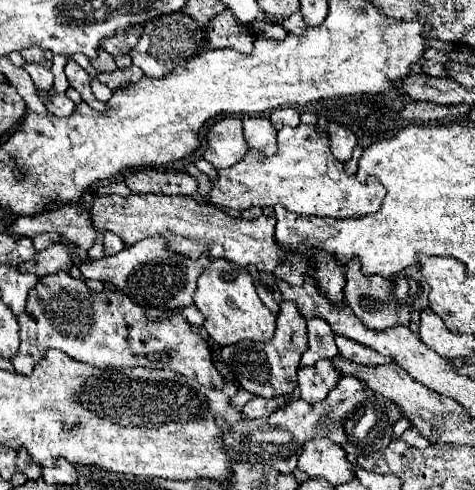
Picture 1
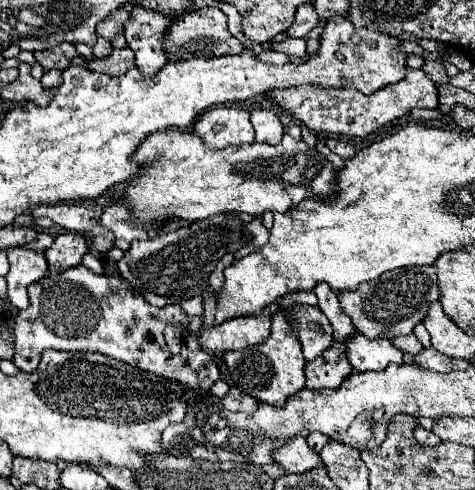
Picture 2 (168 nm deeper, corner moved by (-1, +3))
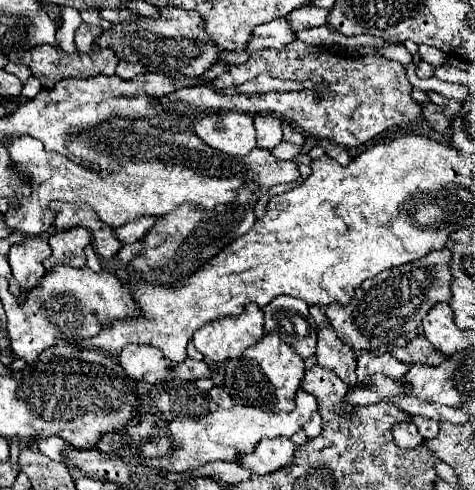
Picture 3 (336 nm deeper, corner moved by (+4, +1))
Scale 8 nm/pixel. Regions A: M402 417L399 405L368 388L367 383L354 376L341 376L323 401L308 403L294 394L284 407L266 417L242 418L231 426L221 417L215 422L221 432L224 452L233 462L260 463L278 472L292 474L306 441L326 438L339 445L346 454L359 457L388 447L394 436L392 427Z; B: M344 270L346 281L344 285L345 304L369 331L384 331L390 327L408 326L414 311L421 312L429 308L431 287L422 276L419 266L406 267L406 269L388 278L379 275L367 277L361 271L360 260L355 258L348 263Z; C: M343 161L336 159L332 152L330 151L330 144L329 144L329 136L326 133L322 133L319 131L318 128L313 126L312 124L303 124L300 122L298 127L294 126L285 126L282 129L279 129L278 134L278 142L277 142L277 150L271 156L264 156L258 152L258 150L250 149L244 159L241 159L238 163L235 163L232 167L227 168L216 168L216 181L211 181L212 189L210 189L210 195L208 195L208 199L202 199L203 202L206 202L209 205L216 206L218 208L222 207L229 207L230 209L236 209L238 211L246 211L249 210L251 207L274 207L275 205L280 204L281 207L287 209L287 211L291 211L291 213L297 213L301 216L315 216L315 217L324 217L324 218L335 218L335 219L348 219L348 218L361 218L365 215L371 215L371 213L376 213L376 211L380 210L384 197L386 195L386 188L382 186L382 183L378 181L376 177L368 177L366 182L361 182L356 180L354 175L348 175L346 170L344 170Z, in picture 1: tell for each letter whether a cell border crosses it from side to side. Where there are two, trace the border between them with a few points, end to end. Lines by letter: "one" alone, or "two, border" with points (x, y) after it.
A: one
B: one
C: one

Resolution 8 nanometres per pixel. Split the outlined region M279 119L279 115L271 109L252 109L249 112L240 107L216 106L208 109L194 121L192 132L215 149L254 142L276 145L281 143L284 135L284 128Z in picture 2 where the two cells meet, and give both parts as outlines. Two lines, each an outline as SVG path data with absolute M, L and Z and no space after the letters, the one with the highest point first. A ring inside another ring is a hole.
M216 106L200 115L192 132L215 149L253 144L255 131L247 109Z
M252 109L250 122L255 131L254 142L280 144L284 128L279 119L279 115L271 109Z

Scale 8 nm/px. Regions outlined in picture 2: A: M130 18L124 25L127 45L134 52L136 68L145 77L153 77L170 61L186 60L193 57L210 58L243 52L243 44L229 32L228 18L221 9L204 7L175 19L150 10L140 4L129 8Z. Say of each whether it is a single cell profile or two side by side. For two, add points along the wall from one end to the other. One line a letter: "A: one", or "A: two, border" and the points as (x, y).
A: two, border (172, 20), (163, 43), (170, 60)

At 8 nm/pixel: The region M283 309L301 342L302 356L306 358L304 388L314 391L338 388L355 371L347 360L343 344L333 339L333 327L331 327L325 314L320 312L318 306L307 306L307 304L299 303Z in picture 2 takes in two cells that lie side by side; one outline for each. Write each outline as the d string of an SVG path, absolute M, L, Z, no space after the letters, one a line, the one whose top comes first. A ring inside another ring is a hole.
M293 304L283 308L302 346L306 361L315 360L333 343L333 327L318 306Z
M334 340L315 360L306 361L304 371L304 388L314 391L338 388L351 373L355 372L347 360L343 344L337 340Z

